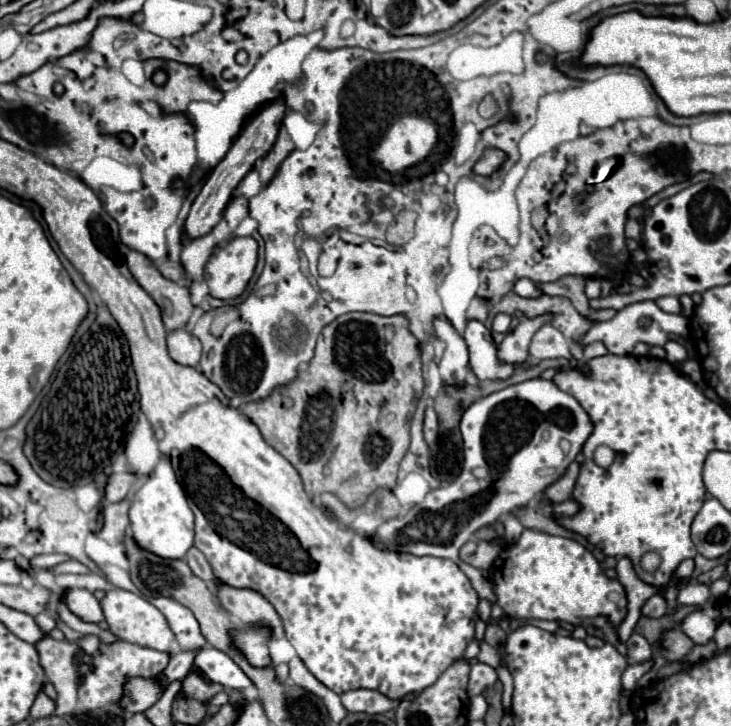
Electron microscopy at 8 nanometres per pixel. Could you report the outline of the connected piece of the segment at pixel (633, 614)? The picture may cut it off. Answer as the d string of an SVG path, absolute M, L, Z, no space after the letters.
M626 556L618 560L616 572L618 572L618 580L622 582L622 586L626 588L626 594L628 594L628 614L626 614L624 622L618 626L618 638L622 642L626 642L630 638L630 634L632 634L632 630L634 630L640 614L642 614L640 612L642 606L646 604L646 600L650 596L656 594L656 588L650 586L650 584L646 584L646 582L642 582L636 576L636 572L632 568L632 560L626 558Z

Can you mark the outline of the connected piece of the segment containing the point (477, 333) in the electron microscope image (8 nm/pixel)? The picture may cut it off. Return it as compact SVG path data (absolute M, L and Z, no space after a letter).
M476 320L468 322L464 340L466 340L468 350L470 350L470 368L480 382L506 380L514 374L514 370L518 370L518 368L526 370L528 368L526 362L524 364L510 364L510 362L500 360L496 344L492 340L492 332Z

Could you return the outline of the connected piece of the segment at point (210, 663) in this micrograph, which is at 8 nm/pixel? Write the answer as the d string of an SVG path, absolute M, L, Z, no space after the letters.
M206 646L204 650L200 650L194 658L194 666L214 684L220 684L224 688L234 688L234 690L246 690L248 686L252 686L252 682L248 680L248 676L232 662L232 658L228 658L228 654Z

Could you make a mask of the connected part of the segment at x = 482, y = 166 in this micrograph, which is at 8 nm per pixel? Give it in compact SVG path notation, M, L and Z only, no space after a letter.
M486 150L486 154L476 162L474 172L488 176L488 174L492 174L502 162L504 162L504 154L502 154L502 152L498 152L498 150Z

